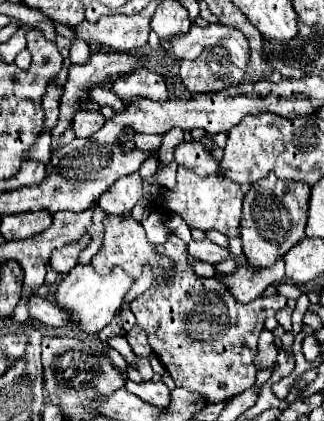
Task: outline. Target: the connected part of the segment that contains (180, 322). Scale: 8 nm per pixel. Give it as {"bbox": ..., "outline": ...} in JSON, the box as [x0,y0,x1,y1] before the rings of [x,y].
{"bbox":[130,235,286,403],"outline":[[[170,235],[164,245],[158,245],[158,251],[176,263],[172,285],[150,287],[130,303],[136,323],[148,333],[150,347],[176,387],[200,395],[206,403],[222,403],[244,393],[256,381],[252,359],[256,357],[256,343],[264,329],[264,321],[286,305],[286,297],[270,295],[246,305],[236,303],[228,289],[220,287],[216,279],[202,279],[192,271],[182,239]]]}

